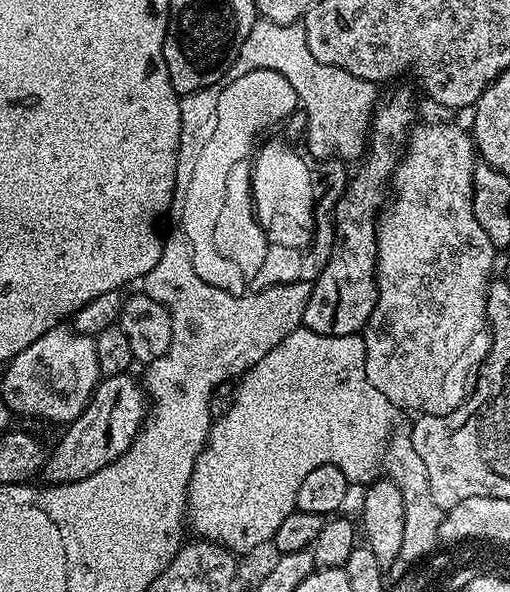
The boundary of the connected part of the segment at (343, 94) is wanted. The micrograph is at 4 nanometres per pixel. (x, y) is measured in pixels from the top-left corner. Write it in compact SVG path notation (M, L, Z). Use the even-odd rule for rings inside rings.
M256 19L251 37L239 51L235 65L231 67L232 77L249 74L254 68L277 70L289 78L289 84L297 91L305 117L307 150L316 161L351 156L360 157L365 150L365 137L370 120L378 105L378 85L371 80L358 79L340 68L328 68L317 61L309 50L302 23L278 24L272 20Z

